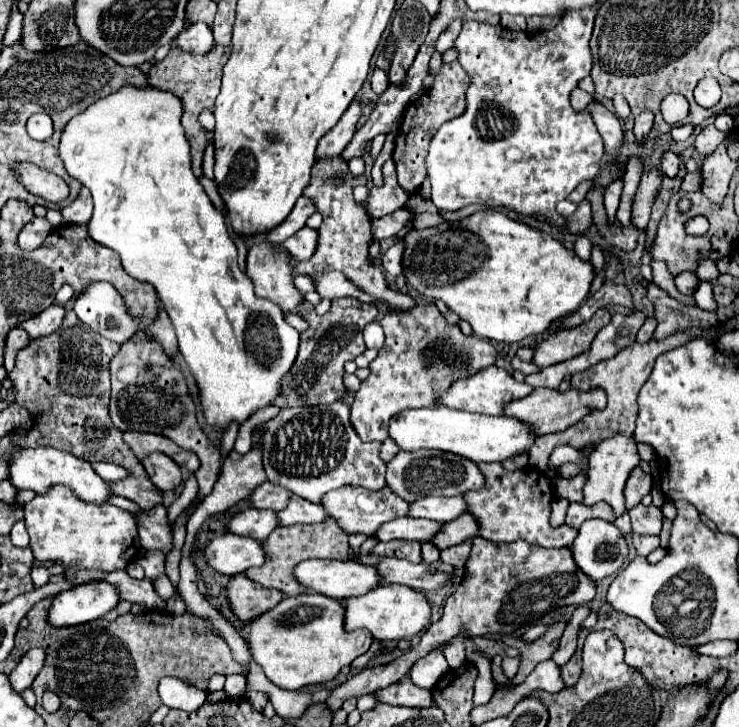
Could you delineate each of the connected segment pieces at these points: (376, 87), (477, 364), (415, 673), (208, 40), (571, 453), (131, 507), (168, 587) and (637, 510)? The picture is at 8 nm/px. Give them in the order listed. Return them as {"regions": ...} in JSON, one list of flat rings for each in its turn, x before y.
{"regions":[[[377,68,377,70,373,72,373,76,371,76,371,88,373,88,373,92,375,92,375,94,383,94,387,86,389,86,387,74]],[[421,302,417,308,399,314,385,314,379,322,385,330,385,344,371,362,371,376,361,382,351,404,351,424,363,442,383,442,389,420,409,408,435,406,439,392,445,392,453,380,471,376,495,362,495,346,475,336,465,336,459,326,447,326,433,302]],[[437,648,433,652,429,652,427,656,423,656,421,660,417,660,411,670,409,670,409,676,411,676,411,682,419,688,427,688,431,690,437,680,441,680,441,676,449,670,447,666,447,660,443,658,441,654,443,648]],[[201,22,191,24,191,28,187,28,185,32,179,34,175,46,189,54,207,54,215,46,213,32,207,24,201,24]],[[557,446,549,456,549,464,559,468,565,462,575,462,575,464,583,466,583,470,587,470,587,460,581,458,581,450,571,448,571,446]],[[112,496,108,503,115,505,117,507,120,507,124,510,127,510,133,514,137,513,137,512,141,512,141,508,139,507,138,504,136,504,133,501,127,500,126,498,123,498,121,496]],[[161,574,157,580,153,580,153,588,155,588,155,592,157,592,163,600,173,598,173,594,175,594,175,588,173,588,171,580,169,580,165,574]],[[637,504,635,508,631,508,627,512,631,516,631,524,633,524,633,532,637,534,659,534,661,532,661,510,655,506,643,506]]]}

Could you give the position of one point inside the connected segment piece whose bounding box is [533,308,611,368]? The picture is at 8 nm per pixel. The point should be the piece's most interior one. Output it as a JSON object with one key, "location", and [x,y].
{"location":[561,346]}

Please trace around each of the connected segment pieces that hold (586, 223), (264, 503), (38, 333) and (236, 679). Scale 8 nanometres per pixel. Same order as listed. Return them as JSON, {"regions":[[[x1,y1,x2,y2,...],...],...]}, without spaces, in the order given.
{"regions":[[[583,200,583,202,577,206,575,214,571,214,571,216,565,218,565,226,569,228,569,230,567,230,569,234,575,234,575,236,585,234,585,232,591,228,591,204,589,204,587,200]],[[263,482,251,492,249,502,257,510,281,510,289,502,289,492,271,482]],[[53,304,47,310,43,310,41,314,33,316,29,320,23,320,21,324,17,324,17,328,25,330,31,340,43,338,43,336,49,336,51,332,55,332,61,326,63,316,65,316,65,308]],[[231,674,226,677,224,692,227,699,242,696,246,690,246,678,241,674]]]}

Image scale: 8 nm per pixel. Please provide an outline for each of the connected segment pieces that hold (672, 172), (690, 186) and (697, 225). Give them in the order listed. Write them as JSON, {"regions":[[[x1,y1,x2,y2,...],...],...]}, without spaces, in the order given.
{"regions":[[[665,152,663,158,661,158,661,170,663,170,665,176,675,178,677,172,679,172,679,156,673,154,673,152]],[[687,172,685,178,683,178,681,188,683,188,683,190,699,190,701,184,703,184,703,178,701,178,699,172]],[[695,216,693,220,687,222,687,232,691,236,703,236,709,230,709,222,703,216]]]}

